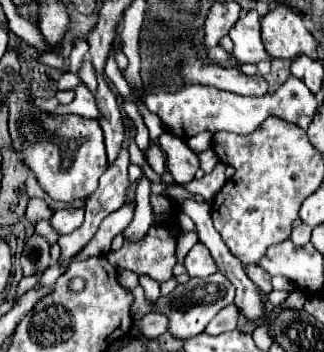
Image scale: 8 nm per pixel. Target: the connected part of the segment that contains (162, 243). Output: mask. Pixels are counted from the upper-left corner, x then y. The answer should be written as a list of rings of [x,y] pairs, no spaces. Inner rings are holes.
[[[152,196],[150,204],[154,210],[154,222],[152,222],[146,238],[142,238],[136,244],[124,244],[119,250],[109,252],[106,257],[108,262],[118,271],[126,268],[126,270],[132,270],[136,274],[148,274],[156,282],[166,282],[173,276],[173,267],[176,264],[175,249],[177,242],[174,234],[170,232],[170,228],[172,228],[172,216],[170,214],[174,210],[174,204],[166,196]]]

